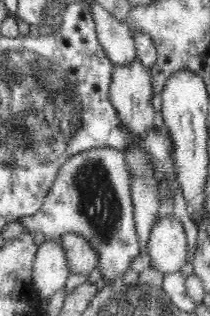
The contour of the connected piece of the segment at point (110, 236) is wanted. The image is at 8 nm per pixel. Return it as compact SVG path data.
M110 146L82 150L70 156L58 170L54 183L44 196L38 211L32 215L25 215L19 222L34 235L43 233L45 237L58 237L62 234L80 234L96 248L98 263L95 277L100 285L110 285L116 277L130 269L129 265L134 257L139 255L139 243L135 231L133 205L131 198L131 175L123 157L123 152Z

